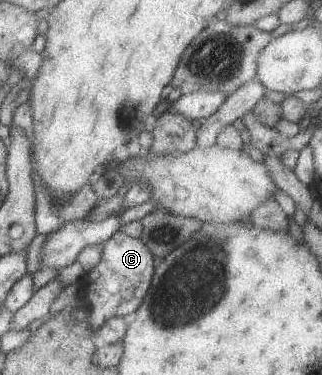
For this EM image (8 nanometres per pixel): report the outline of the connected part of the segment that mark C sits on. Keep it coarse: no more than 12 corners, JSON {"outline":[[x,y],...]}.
{"outline":[[121,230],[85,289],[93,329],[138,312],[154,251]]}

